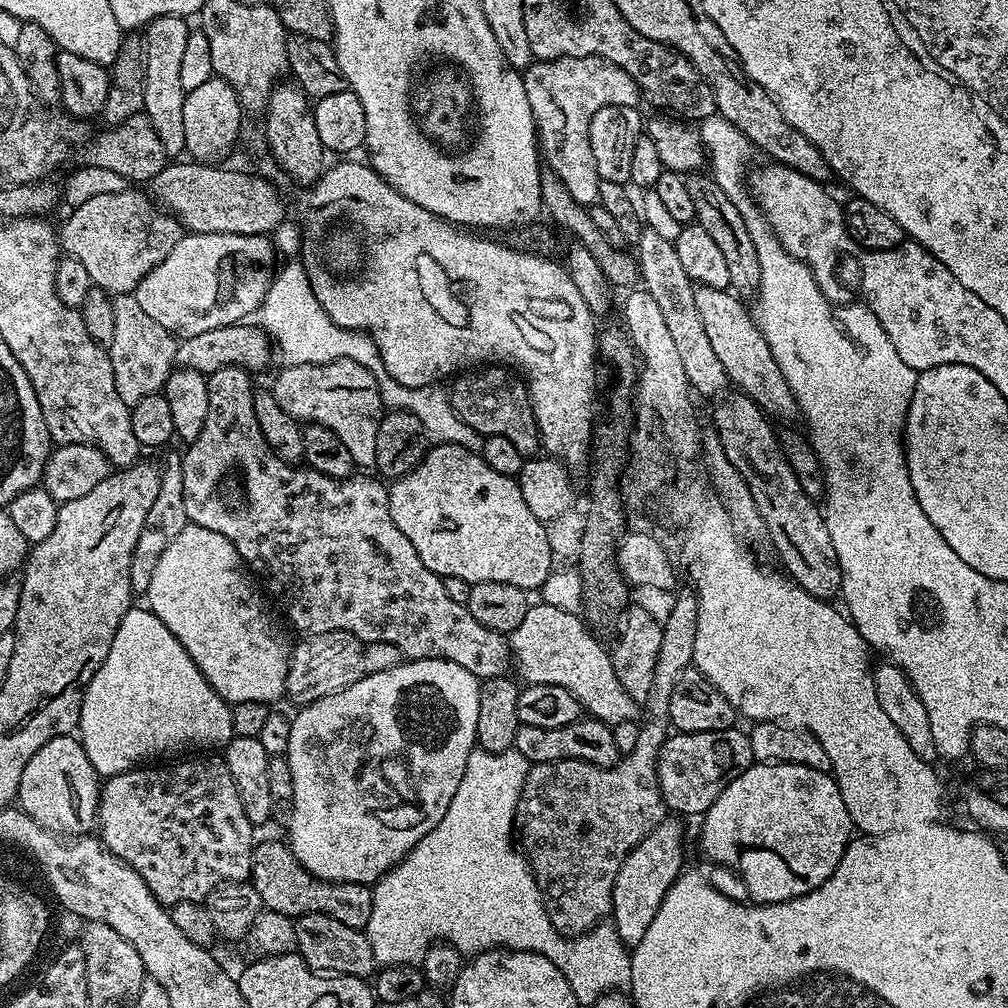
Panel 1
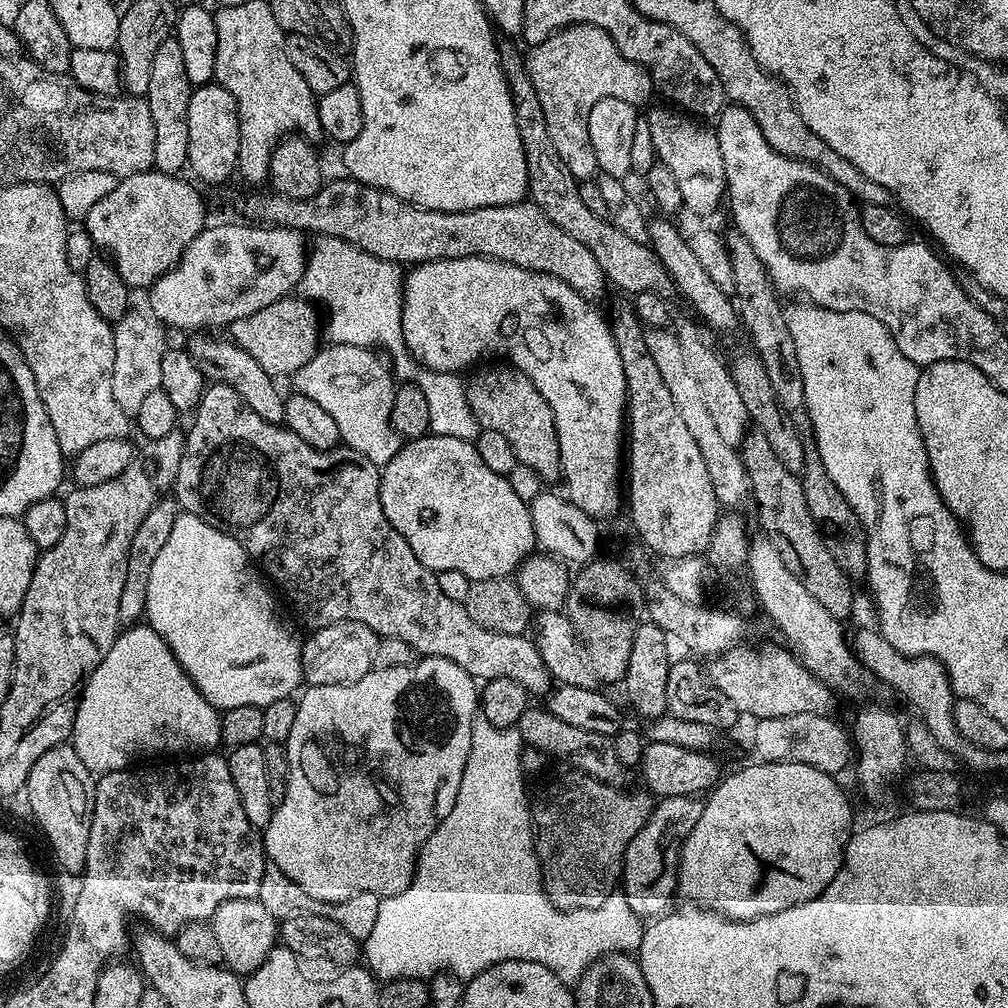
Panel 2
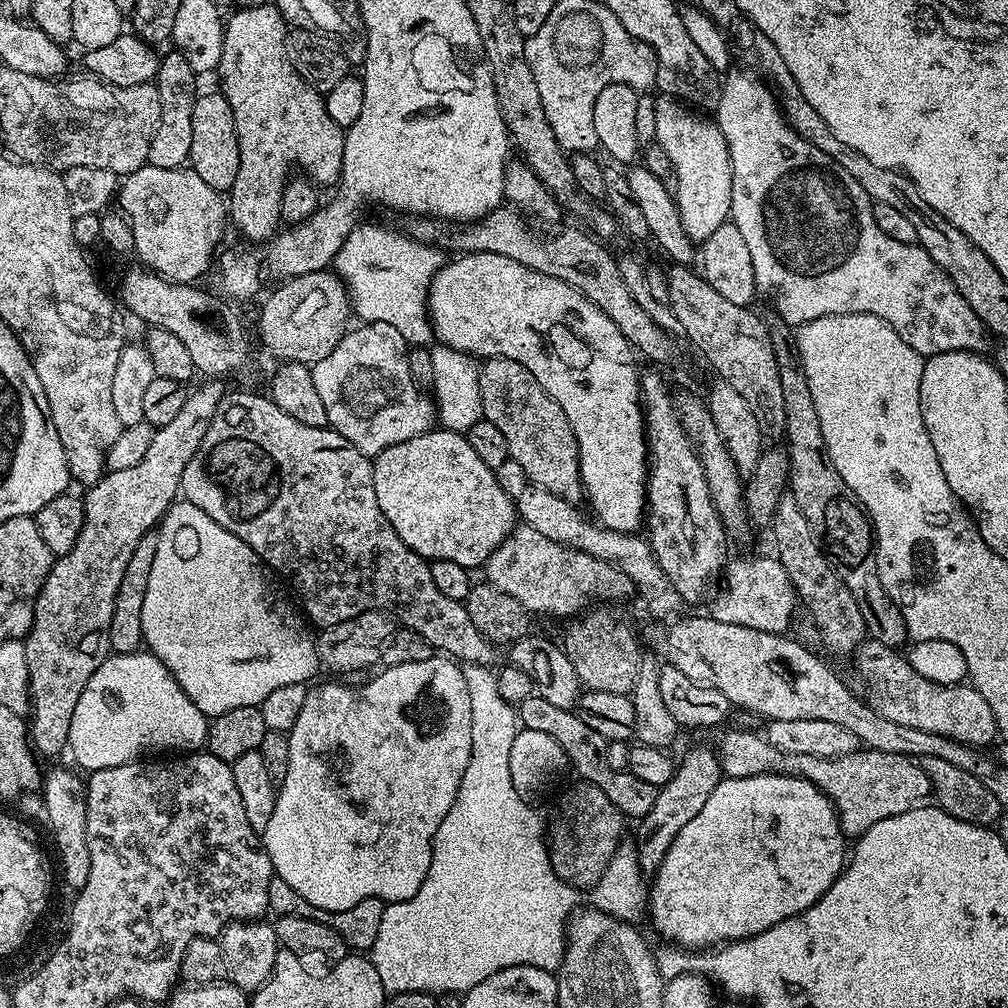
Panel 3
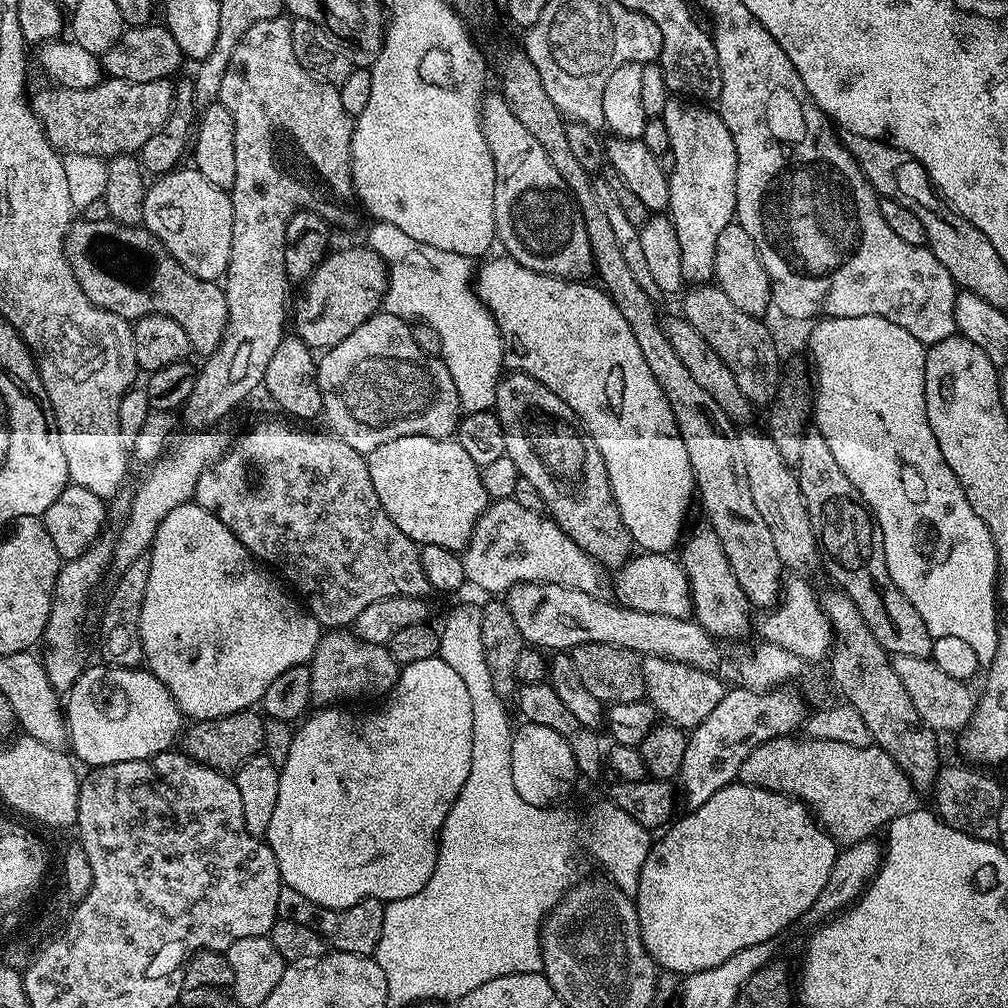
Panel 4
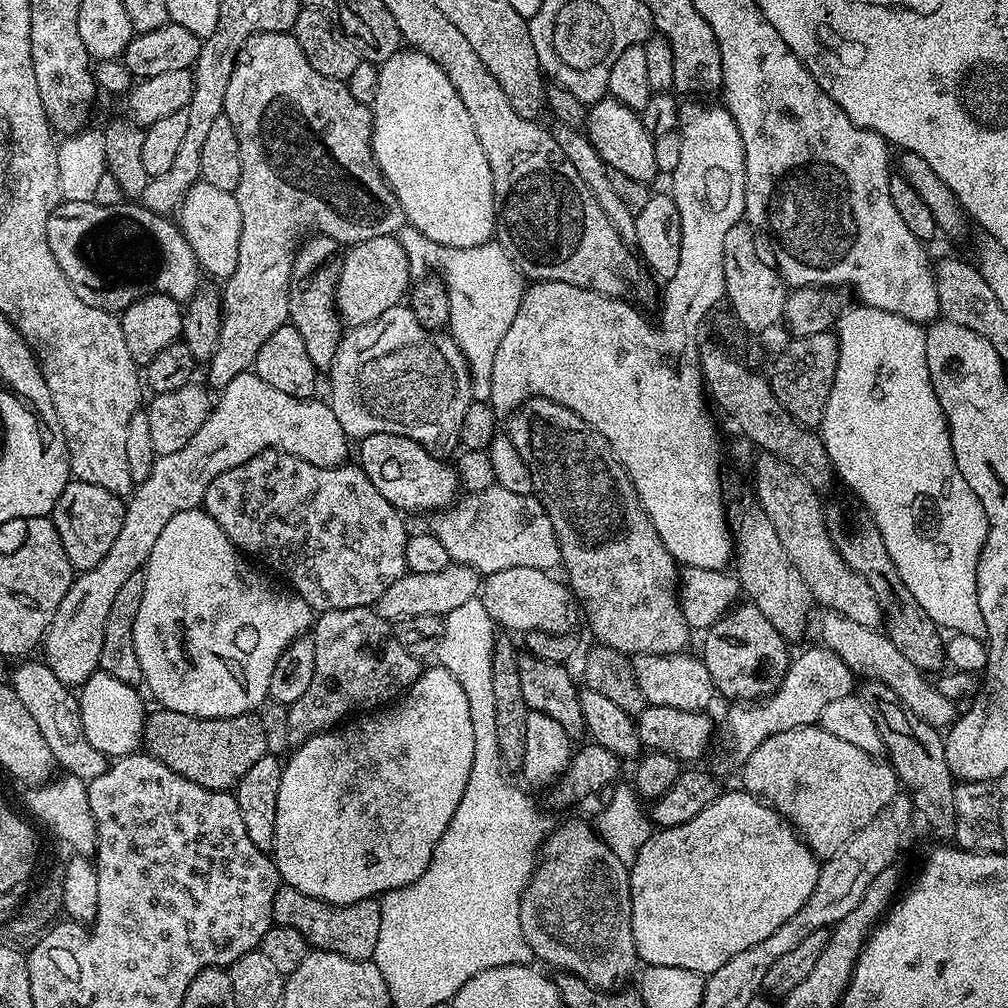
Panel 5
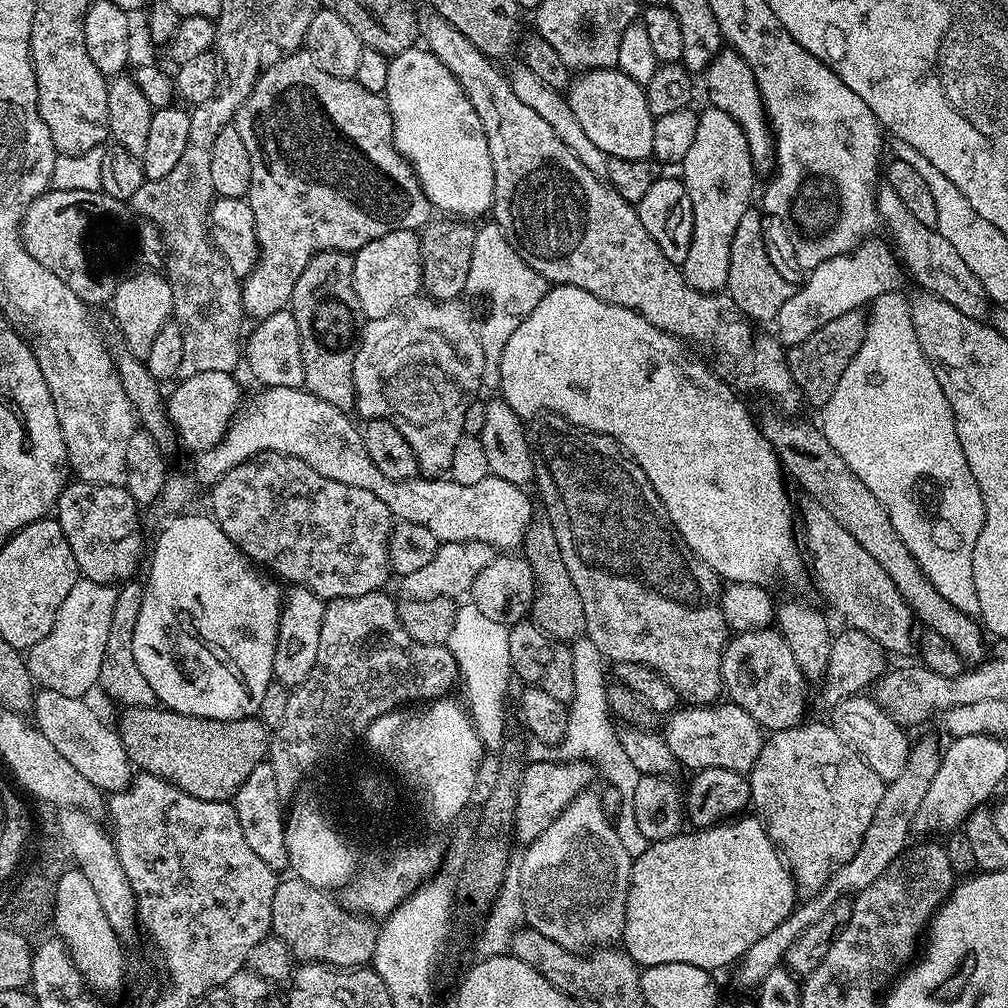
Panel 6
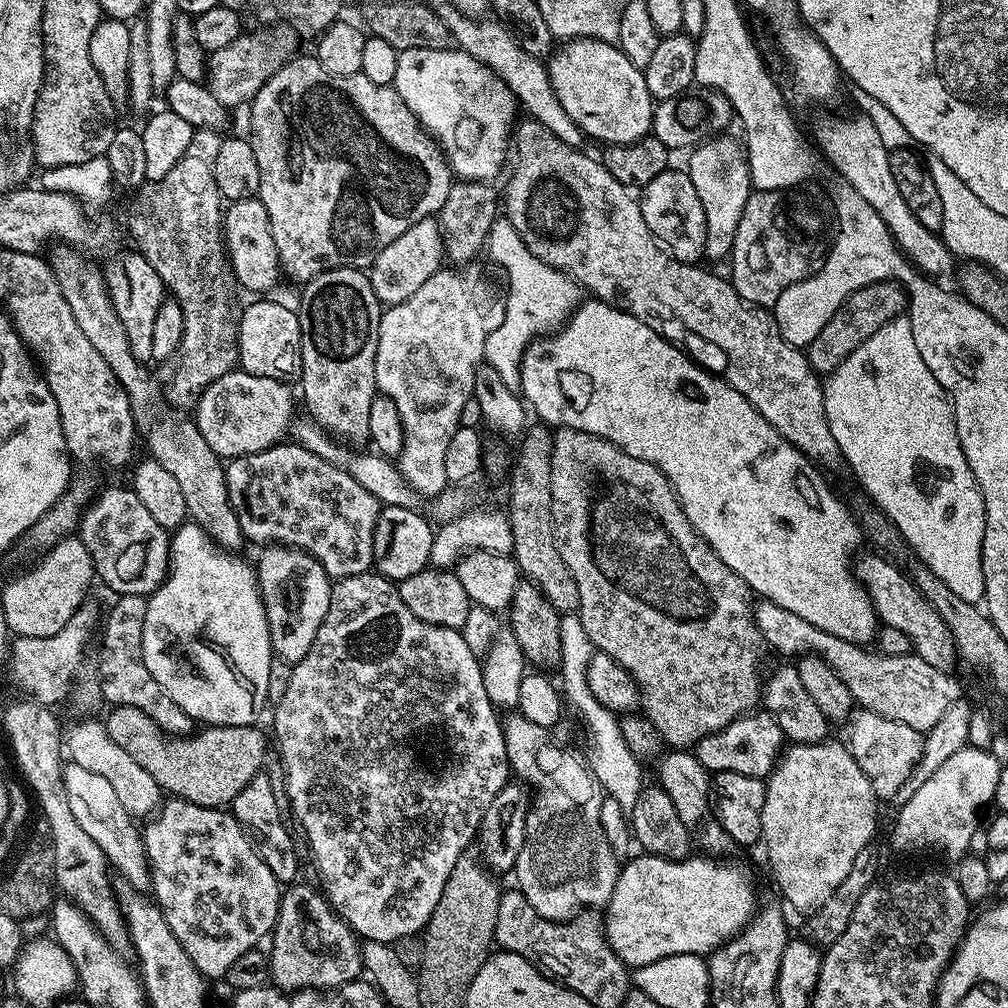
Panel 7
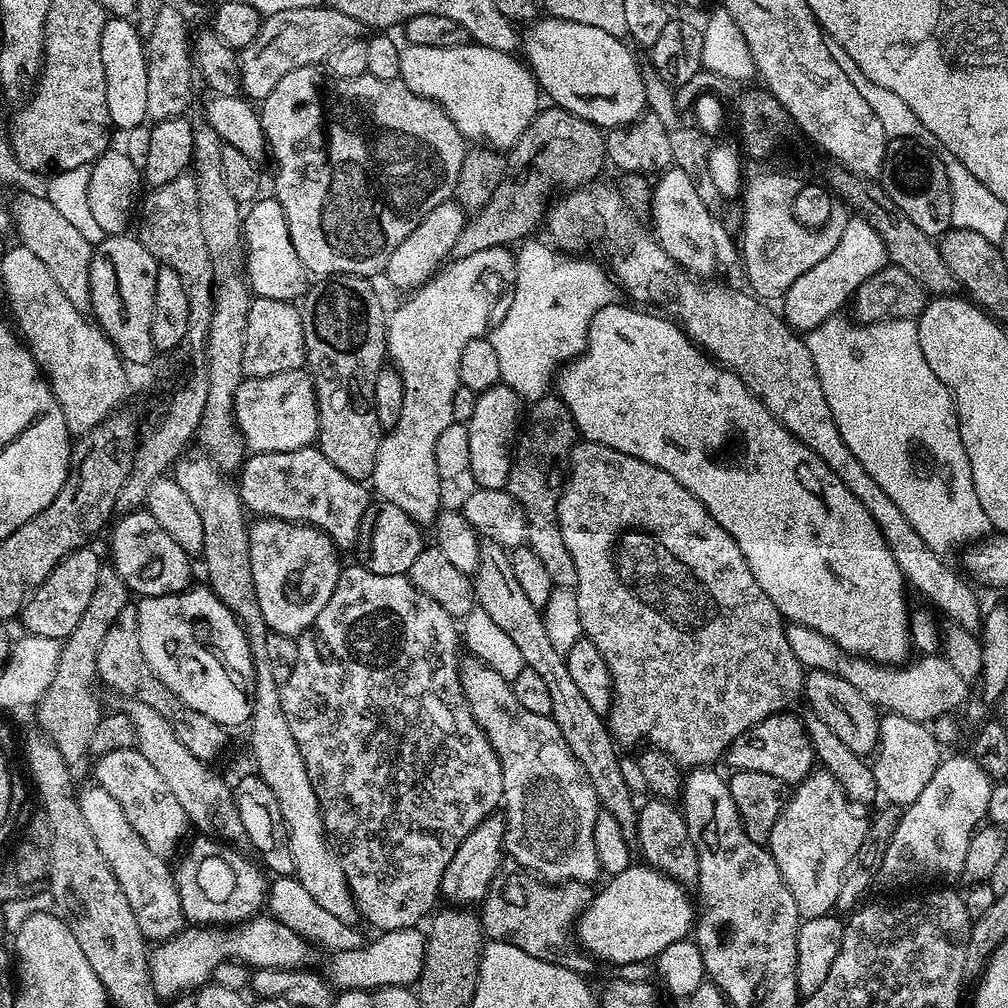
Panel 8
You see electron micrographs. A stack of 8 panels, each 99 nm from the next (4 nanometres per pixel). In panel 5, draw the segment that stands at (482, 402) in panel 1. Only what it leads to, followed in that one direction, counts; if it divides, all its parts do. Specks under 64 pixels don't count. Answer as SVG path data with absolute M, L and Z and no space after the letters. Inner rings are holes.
M545 396L525 400L507 424L506 434L514 442L514 450L518 450L526 466L530 466L535 495L553 523L563 575L582 607L586 624L588 620L596 635L595 643L625 654L645 652L667 656L683 653L687 649L684 647L688 644L690 627L674 591L678 584L678 561L666 550L662 538L658 538L627 470L612 453L606 438L595 432L581 416Z

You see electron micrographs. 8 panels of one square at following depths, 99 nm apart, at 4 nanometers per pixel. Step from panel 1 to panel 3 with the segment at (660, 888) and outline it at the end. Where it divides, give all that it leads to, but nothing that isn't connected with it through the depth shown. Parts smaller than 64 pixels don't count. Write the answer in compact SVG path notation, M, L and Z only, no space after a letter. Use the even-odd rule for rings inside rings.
M692 748L675 765L670 782L666 782L660 789L658 798L654 802L654 810L646 814L644 819L635 825L636 853L640 870L645 874L654 874L658 866L662 866L662 858L666 858L666 850L670 850L670 842L678 838L678 830L706 806L710 794L719 786L722 779L722 769L718 763L718 756L715 751L708 748Z

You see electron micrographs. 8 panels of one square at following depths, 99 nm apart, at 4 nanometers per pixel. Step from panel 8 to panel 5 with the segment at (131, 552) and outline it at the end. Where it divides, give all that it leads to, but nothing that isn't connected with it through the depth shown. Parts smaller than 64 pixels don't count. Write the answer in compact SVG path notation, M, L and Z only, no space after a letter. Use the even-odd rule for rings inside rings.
M73 479L66 486L66 490L62 490L50 515L58 530L58 538L62 538L66 558L70 558L73 569L93 568L98 566L98 562L102 562L102 558L106 558L106 550L114 546L118 530L122 530L124 505L125 501L110 494L110 490L102 490L102 486L94 486L78 479Z

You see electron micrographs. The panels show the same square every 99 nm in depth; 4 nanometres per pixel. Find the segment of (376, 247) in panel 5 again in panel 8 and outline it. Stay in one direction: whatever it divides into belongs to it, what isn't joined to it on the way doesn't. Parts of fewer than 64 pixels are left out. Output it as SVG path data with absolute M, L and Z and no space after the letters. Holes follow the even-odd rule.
M458 203L434 206L434 210L430 210L430 214L426 214L426 218L422 218L422 222L418 222L410 234L406 234L406 238L398 245L398 250L390 254L386 269L389 282L396 288L408 288L407 290L415 290L427 284L452 256L452 247L454 242L458 242L458 234L462 234L465 223L466 212Z

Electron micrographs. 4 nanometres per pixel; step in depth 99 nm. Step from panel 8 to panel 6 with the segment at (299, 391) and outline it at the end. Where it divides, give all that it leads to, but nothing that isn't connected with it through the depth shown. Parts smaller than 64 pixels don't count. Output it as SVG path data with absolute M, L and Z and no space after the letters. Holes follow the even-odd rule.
M206 370L202 374L185 376L167 397L168 420L176 431L179 443L185 444L192 454L210 450L226 434L241 407L240 384L232 372Z

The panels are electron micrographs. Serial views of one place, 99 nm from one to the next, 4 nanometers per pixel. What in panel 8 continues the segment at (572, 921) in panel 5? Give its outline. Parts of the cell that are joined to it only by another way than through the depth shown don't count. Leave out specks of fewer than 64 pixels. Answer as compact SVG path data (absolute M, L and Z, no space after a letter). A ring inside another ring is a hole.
M475 658L461 659L460 681L462 682L462 690L466 694L466 702L474 714L478 726L486 734L490 746L494 746L494 750L498 754L498 762L502 766L502 790L504 791L502 815L504 817L504 847L507 855L512 855L511 859L519 864L521 868L525 868L528 873L553 886L569 882L573 884L591 885L593 883L592 880L596 880L599 876L602 876L598 852L594 844L594 822L598 811L598 801L594 794L594 786L590 782L590 778L582 770L582 766L574 758L574 754L570 754L570 746L566 746L566 738L562 738L562 730L558 730L558 726L552 721L551 716L530 714L530 710L526 710L518 703L518 698L514 698L514 690L509 680L502 678L502 674L498 674L496 670L490 670L480 660Z

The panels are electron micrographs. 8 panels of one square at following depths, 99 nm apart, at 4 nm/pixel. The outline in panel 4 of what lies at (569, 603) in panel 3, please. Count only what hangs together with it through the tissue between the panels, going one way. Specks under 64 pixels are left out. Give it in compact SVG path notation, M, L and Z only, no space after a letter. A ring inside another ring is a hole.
M494 500L480 515L468 545L462 549L464 579L488 594L504 594L515 584L562 585L599 595L604 586L603 565L586 554L551 517L518 506L516 500ZM642 552L626 560L615 576L616 580L612 584L615 594L613 597L624 608L638 610L640 613L663 614L666 617L684 619L691 615L692 596L689 580L675 557L667 553Z

